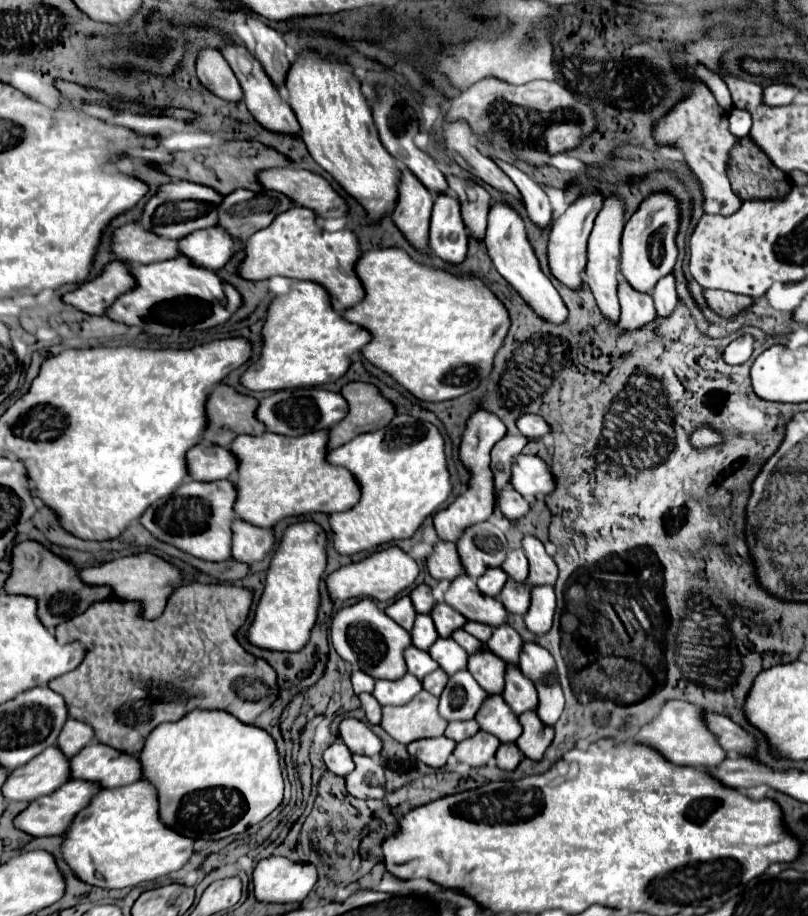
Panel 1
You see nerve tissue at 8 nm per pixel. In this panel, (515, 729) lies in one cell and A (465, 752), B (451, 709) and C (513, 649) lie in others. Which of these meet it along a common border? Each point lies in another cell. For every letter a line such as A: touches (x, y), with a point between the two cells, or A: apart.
A: touches (492, 734)
B: touches (480, 707)
C: apart

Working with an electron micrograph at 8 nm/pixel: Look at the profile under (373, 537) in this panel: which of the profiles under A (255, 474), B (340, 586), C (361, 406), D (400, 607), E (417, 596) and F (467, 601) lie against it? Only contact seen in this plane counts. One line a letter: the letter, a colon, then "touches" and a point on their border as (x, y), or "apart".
A: touches (355, 479)
B: touches (386, 545)
C: touches (362, 433)
D: apart
E: apart
F: apart

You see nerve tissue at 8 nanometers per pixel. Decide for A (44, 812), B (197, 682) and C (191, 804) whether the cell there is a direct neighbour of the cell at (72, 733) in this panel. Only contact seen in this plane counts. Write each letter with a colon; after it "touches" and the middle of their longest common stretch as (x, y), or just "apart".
A: apart
B: touches (87, 723)
C: apart

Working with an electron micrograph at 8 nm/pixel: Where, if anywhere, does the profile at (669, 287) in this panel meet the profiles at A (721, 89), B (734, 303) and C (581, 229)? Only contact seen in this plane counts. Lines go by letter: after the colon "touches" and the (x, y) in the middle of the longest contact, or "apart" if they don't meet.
A: apart
B: apart
C: apart

